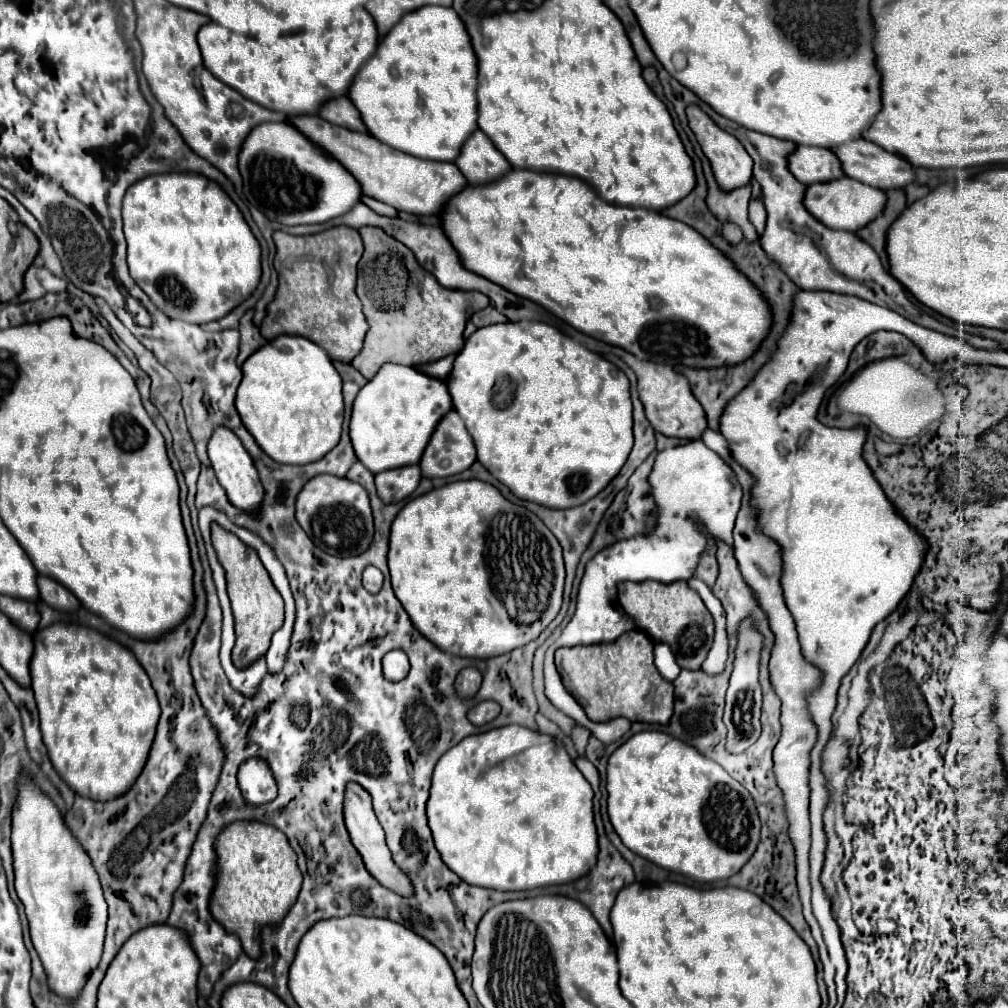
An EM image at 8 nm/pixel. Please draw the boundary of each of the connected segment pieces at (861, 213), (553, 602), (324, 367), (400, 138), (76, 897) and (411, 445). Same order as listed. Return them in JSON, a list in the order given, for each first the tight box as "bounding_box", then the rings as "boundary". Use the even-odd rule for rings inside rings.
[{"bounding_box":[805,176,887,232],"boundary":[[[847,176],[833,180],[831,184],[811,184],[811,186],[807,186],[807,192],[805,192],[805,206],[809,208],[809,212],[819,222],[823,222],[825,226],[835,228],[835,230],[857,232],[857,230],[865,228],[869,222],[873,222],[877,216],[881,216],[885,204],[887,204],[887,196],[883,190],[871,188],[863,182],[851,180]]]},{"bounding_box":[389,480,565,660],"boundary":[[[459,480],[459,482],[451,482],[451,484],[447,484],[447,486],[443,486],[443,488],[437,488],[437,490],[431,490],[431,492],[427,492],[427,494],[423,494],[423,496],[419,496],[419,498],[415,498],[415,500],[411,500],[411,502],[407,502],[405,504],[405,508],[397,514],[397,518],[395,518],[395,522],[393,522],[393,526],[391,526],[391,544],[389,544],[389,570],[391,570],[391,582],[393,582],[393,590],[395,590],[395,596],[399,598],[399,602],[403,604],[403,608],[409,612],[409,618],[411,618],[411,622],[415,624],[415,628],[427,638],[427,640],[431,640],[437,648],[443,648],[443,652],[447,652],[447,654],[453,654],[453,656],[461,656],[461,658],[477,658],[477,660],[487,660],[487,658],[491,658],[491,656],[501,656],[503,652],[511,652],[511,648],[521,648],[523,644],[529,644],[531,640],[535,640],[553,620],[555,620],[555,616],[559,614],[559,610],[561,610],[561,604],[563,604],[563,586],[565,586],[565,564],[563,564],[563,556],[561,556],[561,546],[559,546],[559,542],[557,542],[557,538],[551,534],[551,530],[535,516],[535,514],[531,514],[527,508],[523,508],[523,506],[515,506],[515,504],[511,504],[509,500],[505,500],[503,496],[501,496],[501,492],[493,486],[493,484],[487,484],[487,482],[481,482],[481,480]],[[505,556],[519,556],[521,558],[521,564],[519,564],[519,570],[521,570],[521,578],[517,580],[517,578],[505,578],[505,570],[501,570],[499,568],[499,564],[503,564],[503,568],[505,568],[505,562],[507,562],[507,558]]]},{"bounding_box":[235,336,343,464],"boundary":[[[279,336],[253,352],[241,370],[243,380],[237,390],[235,406],[243,426],[269,458],[281,464],[309,464],[323,458],[331,452],[331,448],[335,448],[335,444],[339,444],[343,430],[343,380],[321,346],[315,346],[315,342],[299,336]]]},{"bounding_box":[349,6,479,162],"boundary":[[[423,6],[401,18],[395,28],[379,44],[373,58],[369,58],[359,76],[355,76],[349,90],[349,98],[359,108],[361,118],[367,122],[371,136],[393,146],[395,150],[407,152],[425,160],[455,162],[459,148],[477,126],[477,88],[479,88],[479,66],[477,56],[471,48],[471,36],[453,8],[445,6]]]},{"bounding_box":[11,778,107,1004],"boundary":[[[29,778],[19,780],[19,794],[13,808],[11,842],[15,858],[15,890],[25,906],[25,914],[31,928],[31,940],[47,972],[47,984],[61,1000],[67,1000],[67,1004],[75,1004],[79,992],[83,992],[87,976],[97,968],[103,952],[107,904],[103,898],[99,876],[91,866],[91,860],[85,854],[85,850],[79,848],[77,838],[69,832],[55,804]]]},{"bounding_box":[349,364,453,474],"boundary":[[[383,364],[375,378],[361,388],[353,402],[349,436],[359,462],[363,462],[363,466],[367,466],[373,474],[419,464],[435,424],[439,424],[439,420],[451,412],[451,408],[453,402],[445,382],[425,376],[411,366]]]}]

